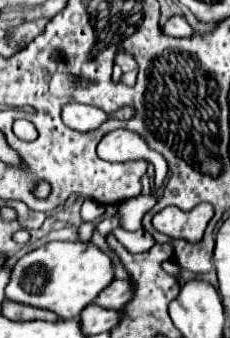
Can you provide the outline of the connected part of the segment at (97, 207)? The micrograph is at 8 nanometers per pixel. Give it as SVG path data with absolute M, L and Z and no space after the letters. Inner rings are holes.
M86 199L84 205L82 205L82 209L80 209L82 221L92 221L92 219L100 217L102 213L104 213L104 205L98 203L98 201L94 201L94 199Z

